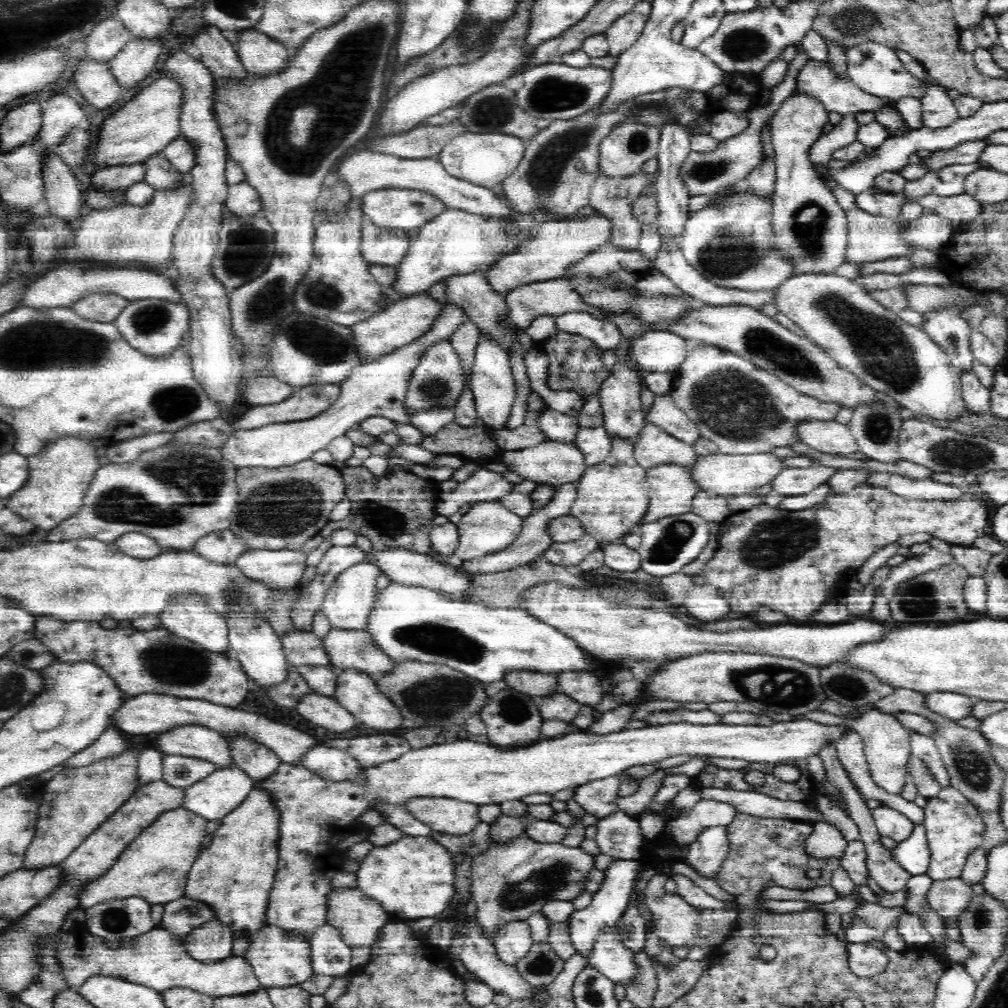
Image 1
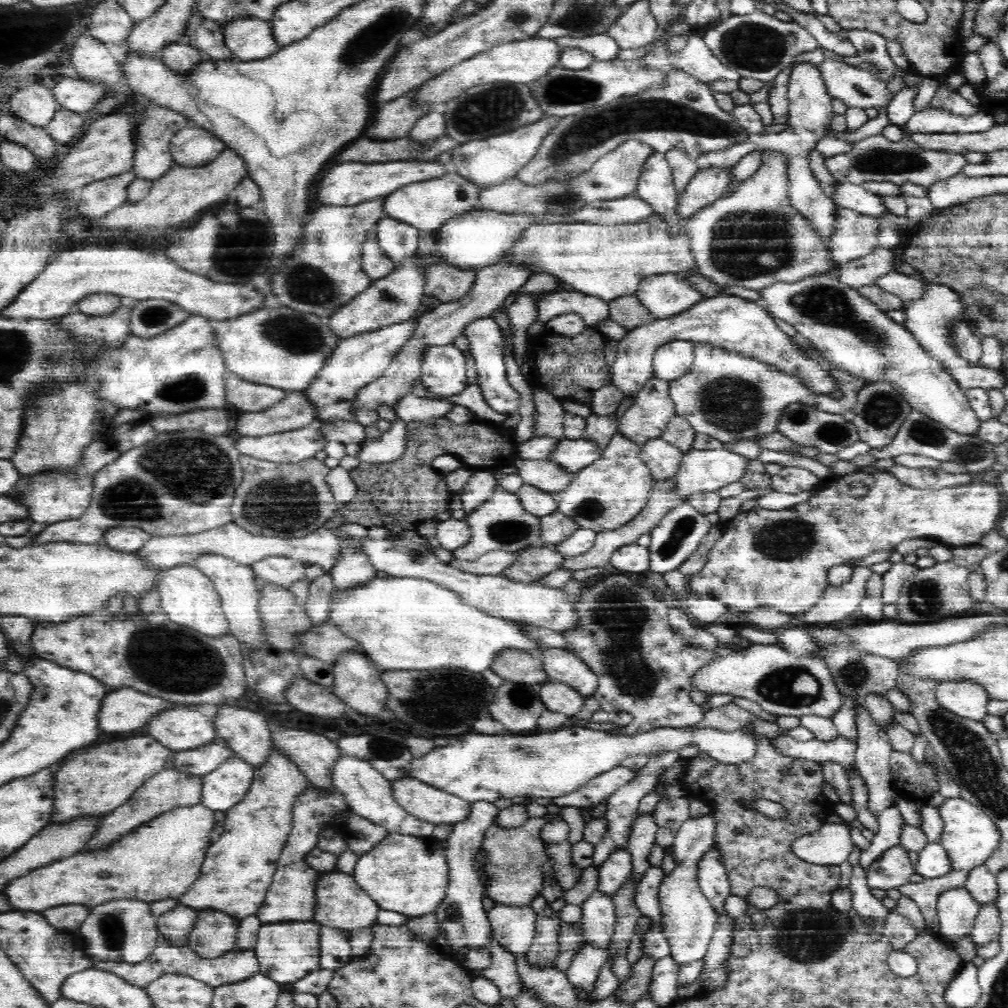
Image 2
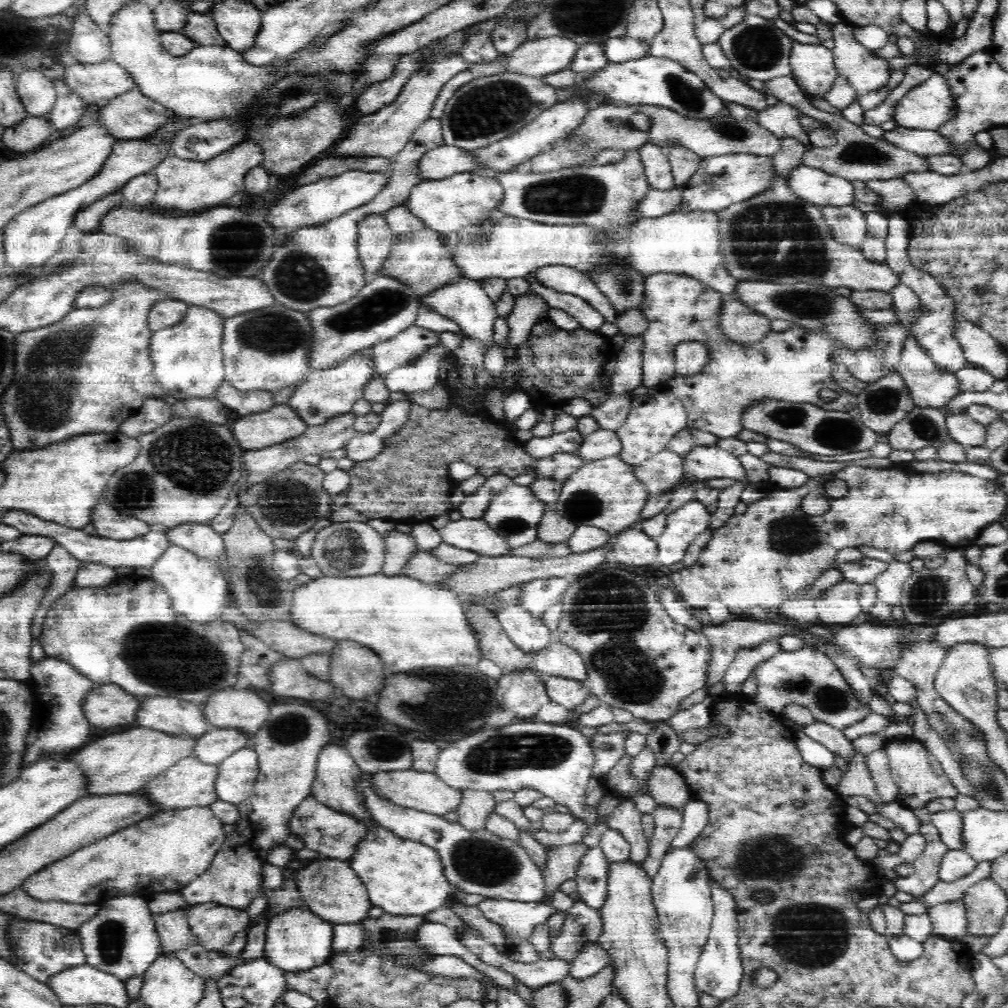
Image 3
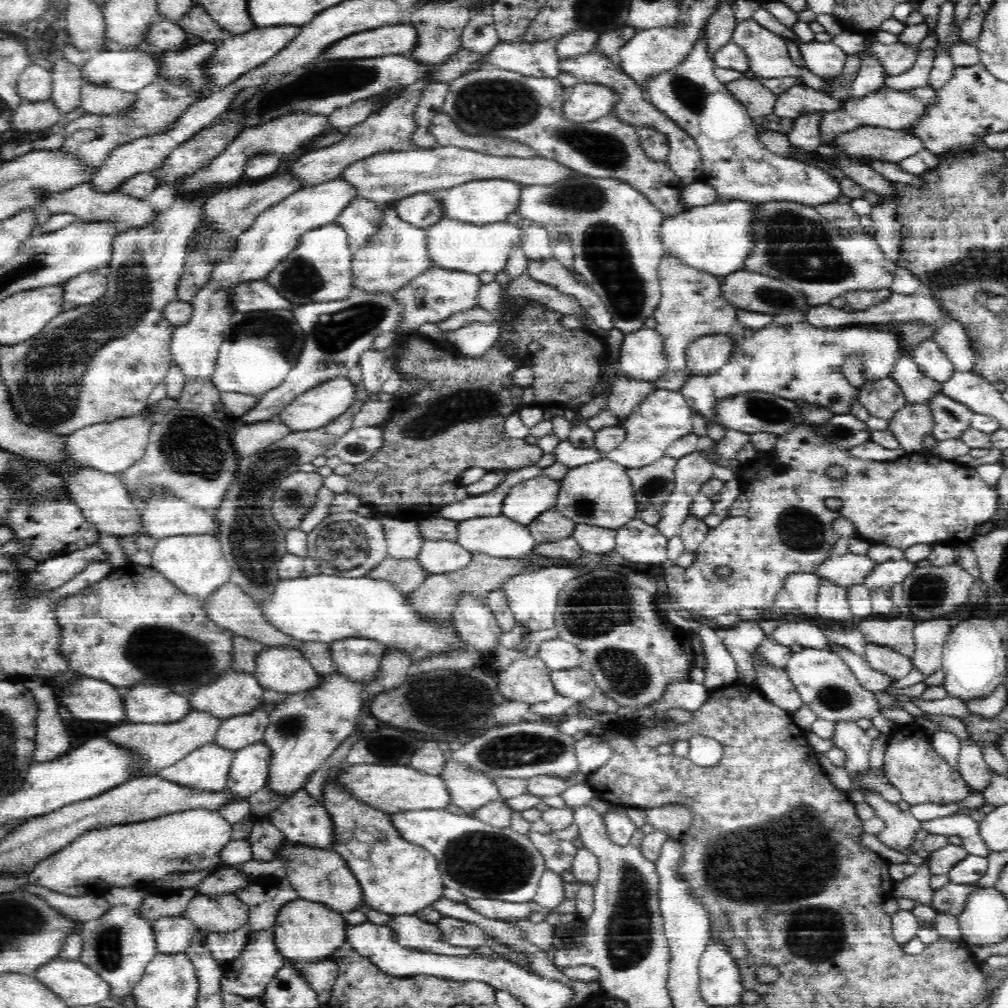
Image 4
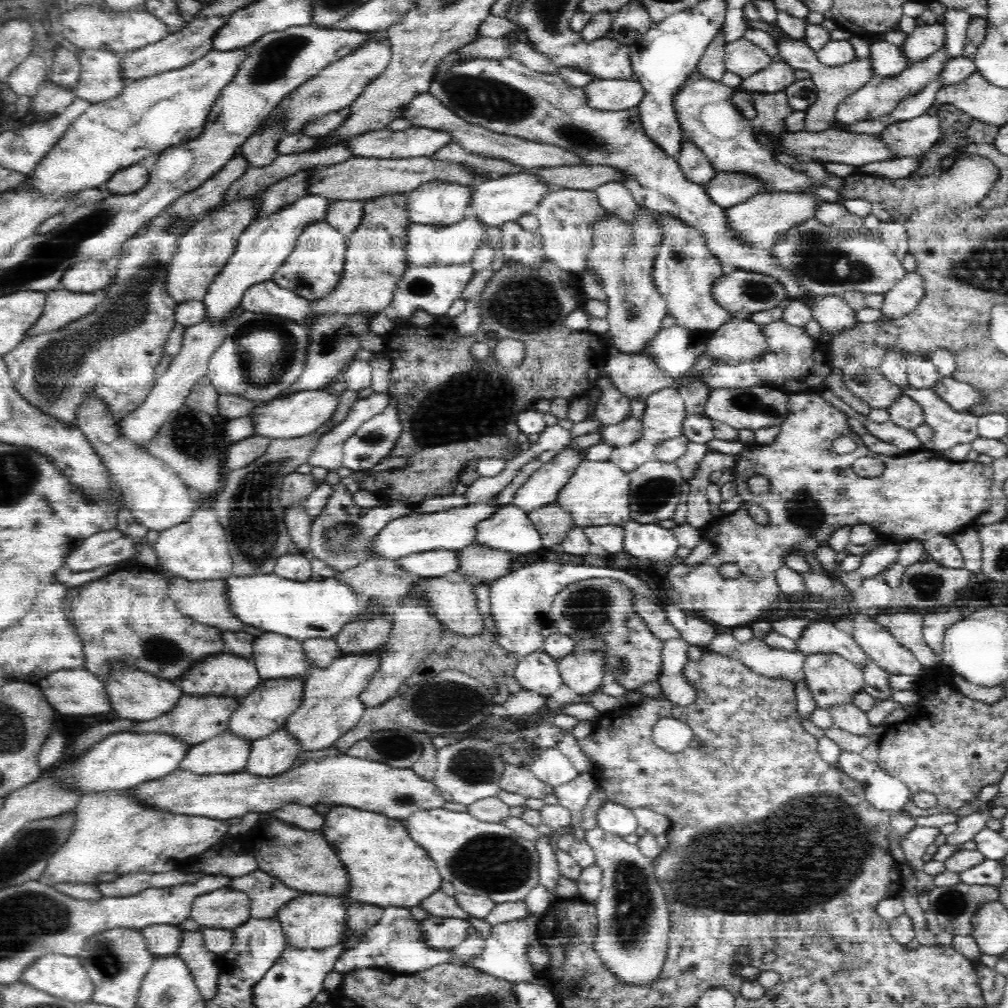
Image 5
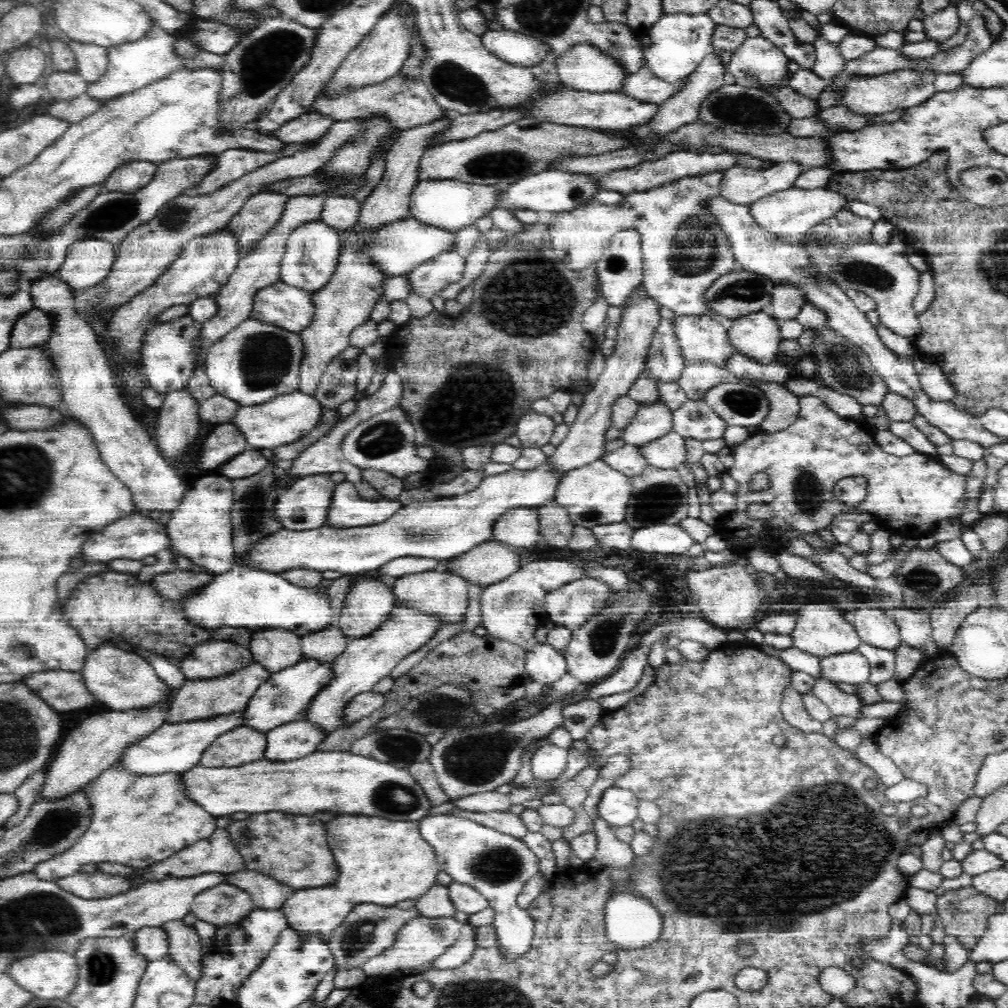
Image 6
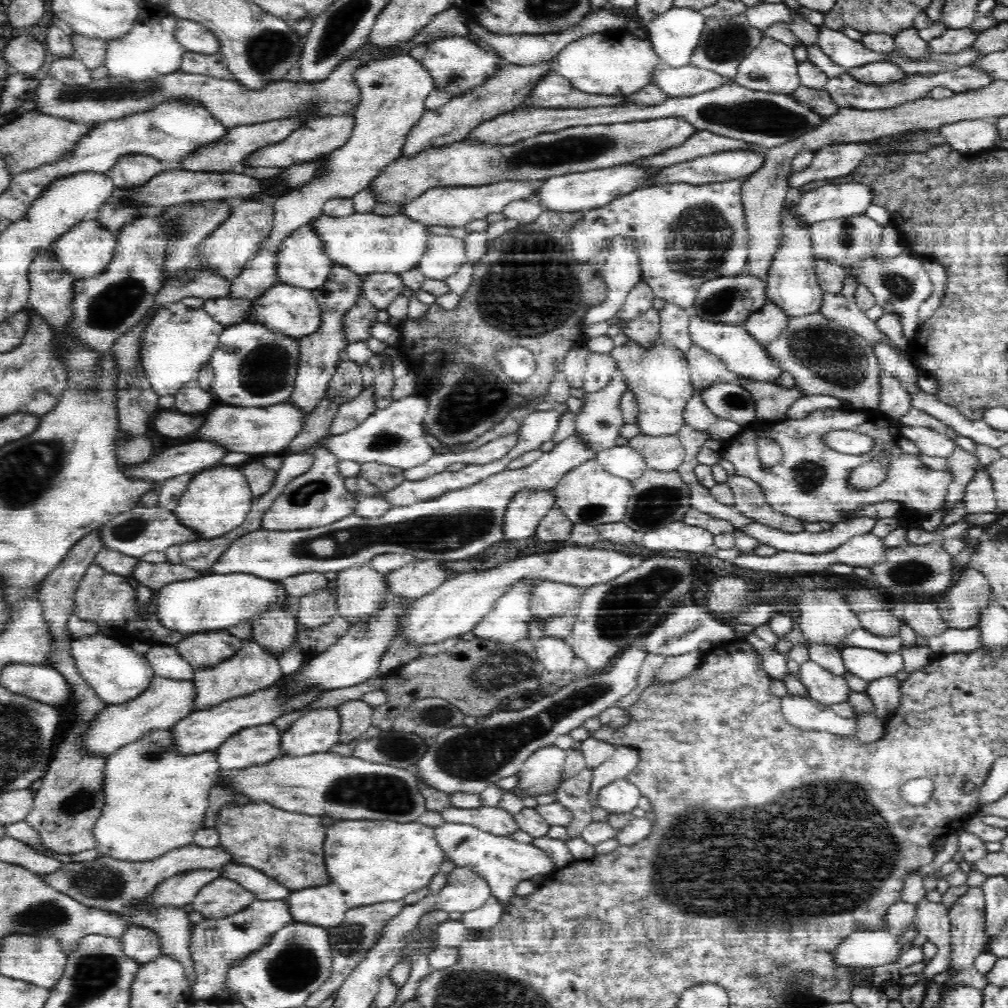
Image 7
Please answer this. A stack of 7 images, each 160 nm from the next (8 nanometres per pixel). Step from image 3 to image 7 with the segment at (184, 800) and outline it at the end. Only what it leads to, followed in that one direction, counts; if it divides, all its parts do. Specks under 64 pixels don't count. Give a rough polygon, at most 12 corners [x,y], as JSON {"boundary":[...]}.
{"boundary":[[273,723],[245,728],[218,747],[224,771],[280,756]]}

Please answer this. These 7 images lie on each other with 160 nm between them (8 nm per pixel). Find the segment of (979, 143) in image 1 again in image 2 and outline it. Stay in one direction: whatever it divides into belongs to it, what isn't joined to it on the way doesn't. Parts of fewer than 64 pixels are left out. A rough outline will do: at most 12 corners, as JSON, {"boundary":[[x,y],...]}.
{"boundary":[[876,134],[825,158],[836,181],[930,187],[964,153],[912,149]]}

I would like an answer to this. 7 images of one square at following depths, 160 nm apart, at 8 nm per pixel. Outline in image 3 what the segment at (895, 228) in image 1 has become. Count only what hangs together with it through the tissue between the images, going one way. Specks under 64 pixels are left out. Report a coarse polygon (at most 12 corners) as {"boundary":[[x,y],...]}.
{"boundary":[[860,205],[824,206],[831,234],[861,245],[869,230]]}

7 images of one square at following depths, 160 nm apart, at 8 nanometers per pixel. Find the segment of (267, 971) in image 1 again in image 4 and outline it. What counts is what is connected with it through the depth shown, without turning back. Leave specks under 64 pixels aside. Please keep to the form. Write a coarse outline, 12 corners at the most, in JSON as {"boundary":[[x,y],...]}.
{"boundary":[[298,898],[272,930],[285,960],[316,962],[347,942],[344,914]]}

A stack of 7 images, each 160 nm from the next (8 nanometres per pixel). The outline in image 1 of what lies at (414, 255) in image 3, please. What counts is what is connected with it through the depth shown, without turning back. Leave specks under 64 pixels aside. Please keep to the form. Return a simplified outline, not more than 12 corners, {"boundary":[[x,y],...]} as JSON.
{"boundary":[[482,269],[444,277],[449,302],[508,354],[520,348],[505,296]]}

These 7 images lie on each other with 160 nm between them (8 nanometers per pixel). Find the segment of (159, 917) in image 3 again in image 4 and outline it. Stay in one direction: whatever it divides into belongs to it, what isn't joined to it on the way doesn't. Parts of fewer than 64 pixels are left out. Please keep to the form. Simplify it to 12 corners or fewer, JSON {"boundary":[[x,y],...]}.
{"boundary":[[185,916],[156,919],[156,950],[185,952],[198,937]]}

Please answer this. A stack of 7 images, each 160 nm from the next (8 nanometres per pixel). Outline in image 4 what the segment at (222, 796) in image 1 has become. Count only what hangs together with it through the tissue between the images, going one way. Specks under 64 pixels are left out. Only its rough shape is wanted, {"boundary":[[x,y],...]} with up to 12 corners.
{"boundary":[[264,741],[236,750],[226,788],[266,786],[274,752]]}

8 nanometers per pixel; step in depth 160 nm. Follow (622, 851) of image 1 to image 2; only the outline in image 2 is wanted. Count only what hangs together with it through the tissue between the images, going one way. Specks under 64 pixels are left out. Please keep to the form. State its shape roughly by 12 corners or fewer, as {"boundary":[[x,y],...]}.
{"boundary":[[650,756],[636,776],[610,796],[608,828],[594,846],[598,870],[616,847],[629,844],[640,801],[656,791],[670,766]]}

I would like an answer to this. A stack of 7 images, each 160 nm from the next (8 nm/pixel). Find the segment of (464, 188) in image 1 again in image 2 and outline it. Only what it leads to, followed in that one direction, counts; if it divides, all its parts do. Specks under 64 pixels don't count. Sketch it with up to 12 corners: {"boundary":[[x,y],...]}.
{"boundary":[[434,161],[342,162],[318,202],[354,207],[407,184],[434,180]]}

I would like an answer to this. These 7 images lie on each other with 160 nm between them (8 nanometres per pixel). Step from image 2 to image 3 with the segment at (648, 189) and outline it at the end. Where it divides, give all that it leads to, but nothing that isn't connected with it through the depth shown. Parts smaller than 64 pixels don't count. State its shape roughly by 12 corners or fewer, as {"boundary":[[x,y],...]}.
{"boundary":[[646,142],[639,148],[648,184],[676,188],[666,147]]}

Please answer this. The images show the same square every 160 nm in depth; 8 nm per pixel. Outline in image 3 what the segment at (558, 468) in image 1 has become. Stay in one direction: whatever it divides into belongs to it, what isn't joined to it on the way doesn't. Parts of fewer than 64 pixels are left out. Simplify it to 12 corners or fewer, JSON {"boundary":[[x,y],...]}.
{"boundary":[[599,428],[583,437],[576,454],[584,463],[620,455],[614,430]]}

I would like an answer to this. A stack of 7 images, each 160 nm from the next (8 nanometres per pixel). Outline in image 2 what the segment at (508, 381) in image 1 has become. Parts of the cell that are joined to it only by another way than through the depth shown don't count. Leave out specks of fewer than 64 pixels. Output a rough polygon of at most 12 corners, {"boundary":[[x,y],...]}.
{"boundary":[[494,318],[465,327],[482,397],[496,412],[518,410],[505,340]]}

